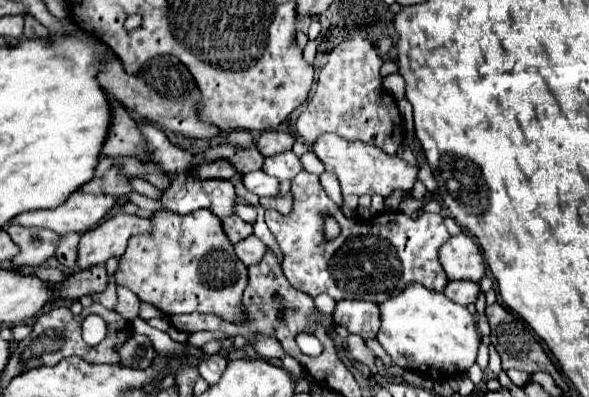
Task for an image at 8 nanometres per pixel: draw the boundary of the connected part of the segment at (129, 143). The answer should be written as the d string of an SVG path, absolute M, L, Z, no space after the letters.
M111 97L111 105L113 105L115 117L103 147L103 155L105 157L133 157L143 163L151 161L151 155L147 153L147 141L143 133L139 131L137 123L129 117L123 105L117 103L113 97Z

